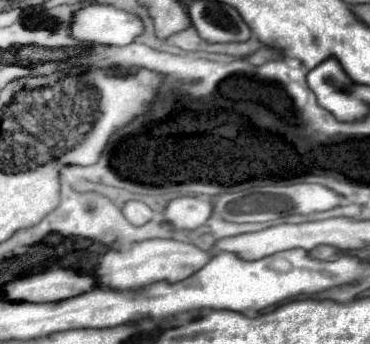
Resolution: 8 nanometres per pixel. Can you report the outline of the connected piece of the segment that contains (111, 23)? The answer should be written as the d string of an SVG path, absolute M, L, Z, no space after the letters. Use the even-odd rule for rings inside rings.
M89 4L73 12L71 36L85 44L125 46L143 32L143 22L123 10L105 4Z

